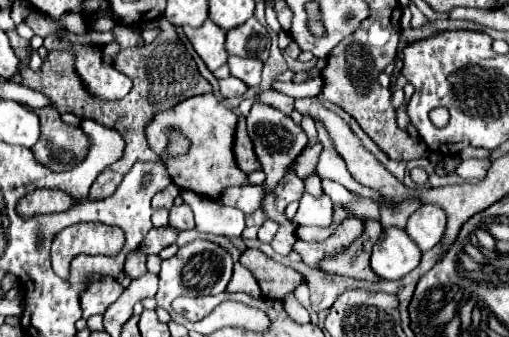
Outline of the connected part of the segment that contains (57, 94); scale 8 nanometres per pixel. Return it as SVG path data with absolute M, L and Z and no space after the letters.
M158 17L156 21L160 27L160 33L150 45L140 47L140 49L120 49L114 59L113 66L128 75L134 83L132 91L124 99L118 99L118 101L92 99L92 95L88 95L88 91L84 91L80 77L76 75L74 51L49 52L38 71L32 71L28 65L20 69L20 75L24 77L24 85L50 97L54 107L58 109L58 113L68 111L80 119L92 119L104 127L116 129L122 135L122 139L126 141L122 159L118 159L114 165L106 167L92 183L90 199L106 199L108 195L112 195L116 191L116 187L120 185L122 177L132 169L132 165L136 161L152 161L152 163L158 161L158 155L152 149L148 149L146 135L144 135L144 129L154 119L156 111L168 111L174 105L178 105L180 101L186 101L190 97L212 91L212 85L200 75L192 55L186 51L184 43L180 41L174 25L168 23L164 17Z

